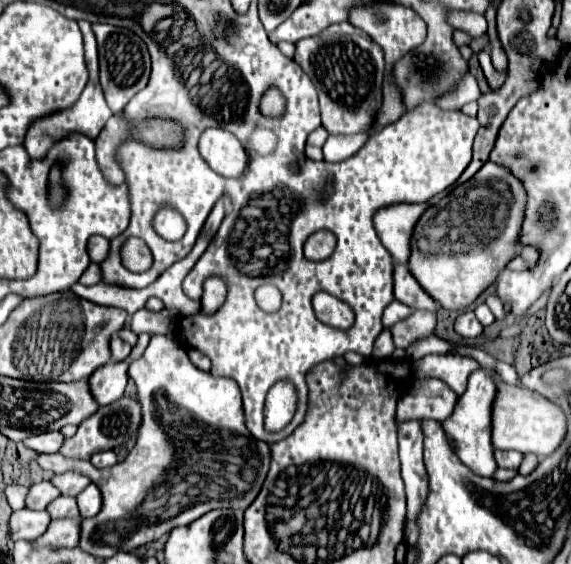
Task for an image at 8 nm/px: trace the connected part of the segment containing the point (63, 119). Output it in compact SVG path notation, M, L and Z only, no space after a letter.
M86 20L78 21L78 25L81 29L84 41L84 50L85 50L85 62L87 68L89 68L89 82L85 86L85 90L81 92L79 100L69 106L67 110L59 110L59 112L53 112L49 116L43 116L39 120L35 120L29 130L27 130L27 136L25 136L25 148L27 152L33 156L33 158L43 158L45 152L51 148L51 144L59 138L65 138L67 134L71 132L79 132L79 134L85 134L89 138L97 138L99 132L103 130L105 122L109 120L111 116L111 110L103 98L103 92L101 92L101 86L99 86L99 63L98 63L98 50L97 50L97 41L95 34L93 34L91 23Z

